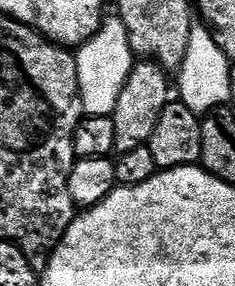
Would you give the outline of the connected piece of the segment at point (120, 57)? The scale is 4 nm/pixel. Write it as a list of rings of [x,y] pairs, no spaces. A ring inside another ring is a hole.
[[[118,17],[105,18],[98,33],[81,43],[75,52],[80,86],[80,106],[85,116],[111,115],[118,104],[119,94],[132,73],[134,56],[128,34]]]

